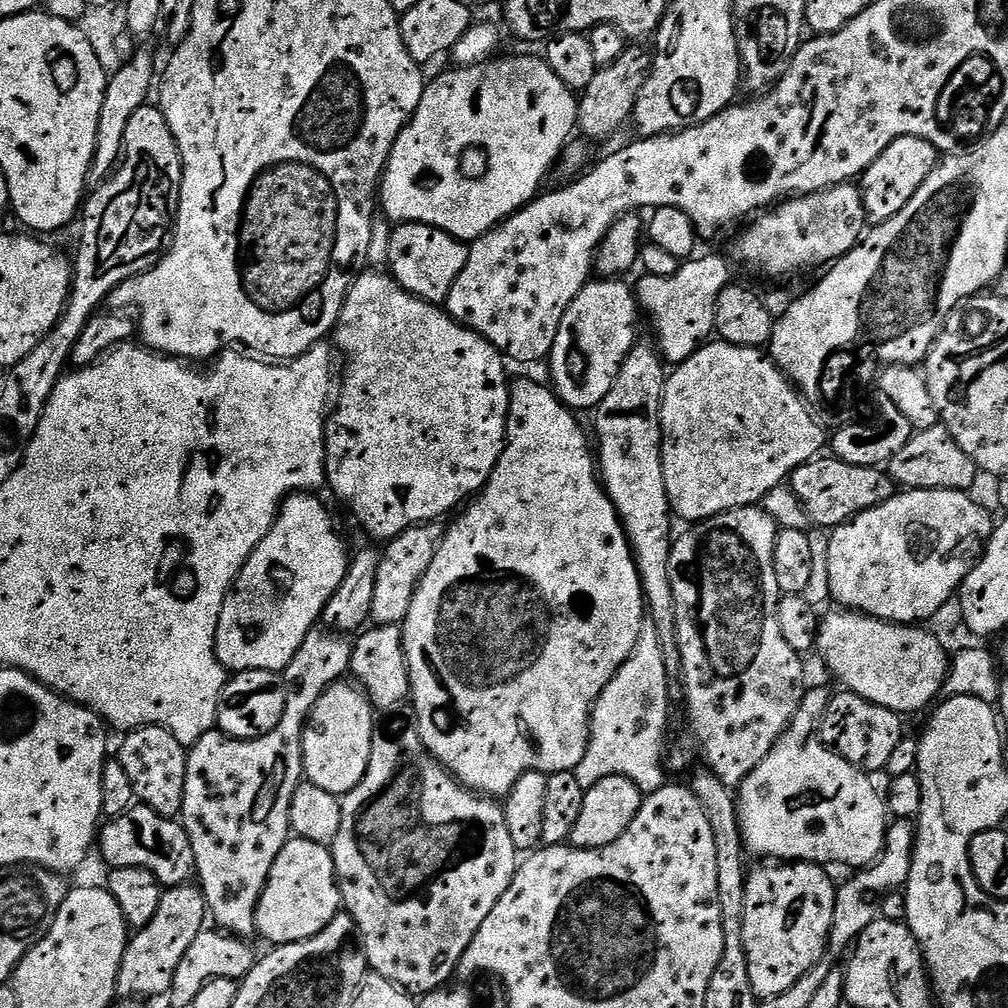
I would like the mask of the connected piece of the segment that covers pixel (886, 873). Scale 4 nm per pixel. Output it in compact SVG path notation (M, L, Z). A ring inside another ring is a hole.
M893 819L888 825L888 834L884 839L884 851L875 864L859 869L848 881L836 890L836 909L834 922L828 935L827 955L840 956L859 940L860 935L878 919L876 912L876 892L896 892L908 883L910 866L912 865L912 848L916 845L916 824L910 820ZM848 948L848 949L847 949Z

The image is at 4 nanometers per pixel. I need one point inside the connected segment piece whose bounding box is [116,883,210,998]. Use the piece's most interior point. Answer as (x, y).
(153, 953)

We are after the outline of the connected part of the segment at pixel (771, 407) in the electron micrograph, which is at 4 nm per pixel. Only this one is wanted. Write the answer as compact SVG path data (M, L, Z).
M723 342L705 343L682 365L673 367L670 375L664 382L664 397L662 398L662 410L660 411L660 449L662 450L662 474L666 478L666 494L673 513L687 522L699 522L708 520L723 512L729 512L735 508L747 508L756 506L763 501L770 490L777 488L791 477L792 471L798 466L810 463L817 459L820 452L826 448L826 428L812 415L812 409L808 407L803 396L796 390L795 384L781 372L779 366L774 363L771 355L765 354L759 348L743 348Z

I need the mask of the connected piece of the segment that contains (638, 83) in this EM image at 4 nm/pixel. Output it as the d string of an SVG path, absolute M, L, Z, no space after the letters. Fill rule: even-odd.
M644 46L625 47L622 58L613 64L601 67L594 74L594 82L586 86L586 90L578 100L578 132L589 141L600 140L603 136L612 136L624 123L633 119L636 111L636 99L652 72L653 53Z

